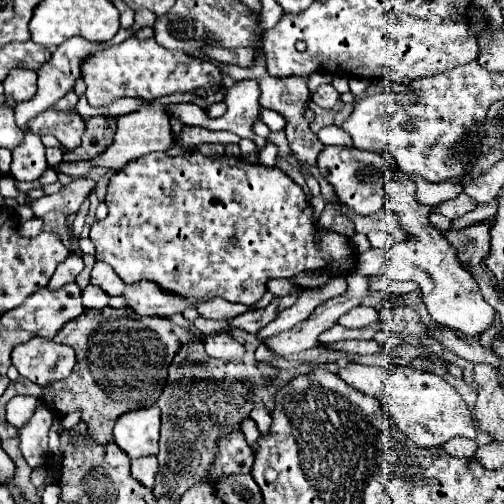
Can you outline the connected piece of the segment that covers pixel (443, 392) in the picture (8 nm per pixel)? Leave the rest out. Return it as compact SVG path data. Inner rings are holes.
M350 364L348 368L340 370L338 376L352 388L384 400L398 430L420 448L442 446L454 436L470 440L476 438L476 424L462 396L440 376L424 374L412 368L376 368L362 364Z

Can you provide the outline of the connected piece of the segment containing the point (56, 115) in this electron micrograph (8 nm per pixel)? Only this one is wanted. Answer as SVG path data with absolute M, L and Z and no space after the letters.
M54 108L40 112L34 120L30 120L30 130L38 134L52 134L64 146L64 150L74 150L80 146L80 138L84 134L84 120L76 110L58 112Z

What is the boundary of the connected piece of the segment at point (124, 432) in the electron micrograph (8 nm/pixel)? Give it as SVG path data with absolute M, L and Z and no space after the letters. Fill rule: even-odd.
M142 408L134 412L126 412L116 420L114 426L114 442L116 446L130 456L130 460L142 456L158 454L158 438L160 438L160 408Z

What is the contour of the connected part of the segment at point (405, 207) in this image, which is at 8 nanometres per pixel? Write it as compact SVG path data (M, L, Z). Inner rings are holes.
M382 152L382 156L390 162L390 170L384 176L385 210L400 220L406 238L388 250L370 248L362 252L358 256L358 272L364 276L384 274L392 280L416 282L422 290L422 302L436 324L446 326L450 330L458 330L468 338L480 338L480 334L492 326L496 310L490 304L486 304L474 276L460 264L456 248L446 240L442 232L438 232L428 222L432 208L418 202L414 180L396 166L392 152Z

